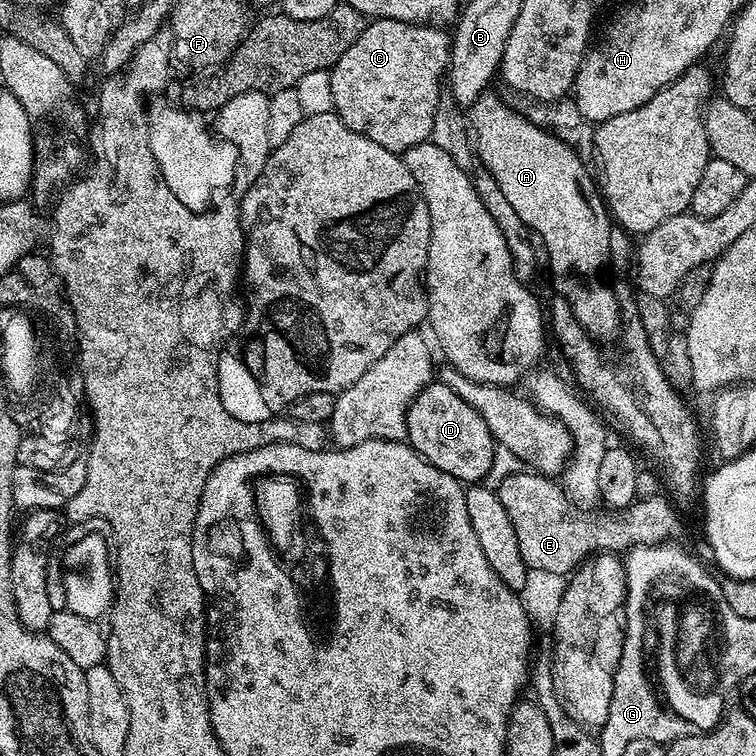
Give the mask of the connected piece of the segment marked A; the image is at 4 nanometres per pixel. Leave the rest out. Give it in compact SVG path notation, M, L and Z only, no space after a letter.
M485 94L479 96L474 101L470 109L470 132L474 137L474 152L478 157L479 163L482 168L488 171L494 178L494 181L498 184L498 190L502 192L502 197L508 203L508 208L514 212L516 217L525 223L525 226L530 228L533 233L538 237L539 243L544 243L544 248L548 251L548 268L552 271L552 284L556 287L555 291L562 298L566 298L566 301L570 304L574 315L578 318L578 322L585 328L587 335L596 342L601 340L612 340L614 341L621 335L621 321L618 308L618 302L615 300L615 295L612 292L611 287L604 282L603 278L600 277L600 271L603 270L604 266L609 263L611 250L611 234L614 227L613 221L610 219L610 213L605 205L604 198L600 194L600 190L597 181L588 173L588 168L585 161L582 159L580 153L575 152L572 147L569 146L565 141L559 140L557 136L547 132L545 128L538 127L537 124L528 120L527 115L515 112L508 104L503 104L498 97L492 96L493 94Z

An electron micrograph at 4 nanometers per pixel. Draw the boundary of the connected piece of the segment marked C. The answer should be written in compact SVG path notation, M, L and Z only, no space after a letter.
M373 19L366 24L358 40L330 69L330 90L334 94L336 115L350 130L397 154L410 150L410 146L425 143L431 137L434 114L440 105L442 77L448 70L449 51L450 36L443 27Z

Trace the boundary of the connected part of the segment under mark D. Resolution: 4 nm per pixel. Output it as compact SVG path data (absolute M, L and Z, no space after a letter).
M431 382L414 398L408 408L408 437L407 443L411 444L426 462L438 466L455 480L472 486L483 481L484 475L490 470L497 450L496 439L490 434L490 426L450 386L439 382Z

